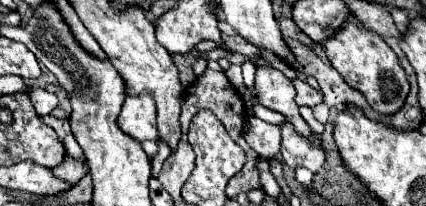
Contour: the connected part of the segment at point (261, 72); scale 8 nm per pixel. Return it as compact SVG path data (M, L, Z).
M267 66L257 68L255 92L263 106L267 106L269 110L281 112L297 128L297 132L303 132L303 136L321 144L321 136L313 134L307 122L299 116L299 106L295 104L295 86L283 72Z

